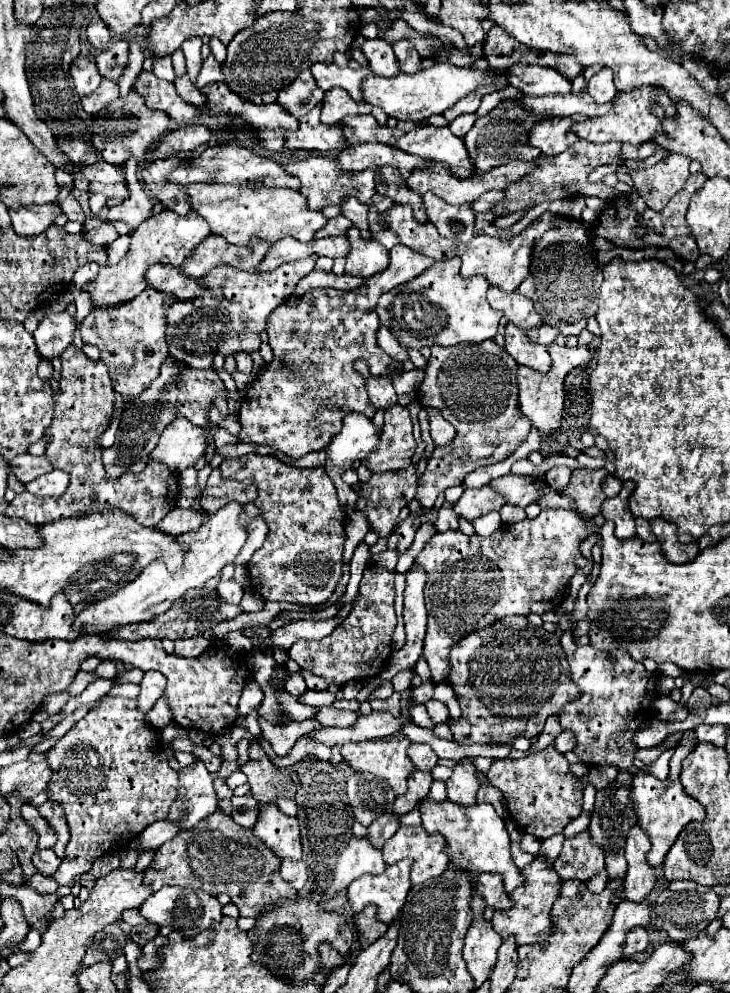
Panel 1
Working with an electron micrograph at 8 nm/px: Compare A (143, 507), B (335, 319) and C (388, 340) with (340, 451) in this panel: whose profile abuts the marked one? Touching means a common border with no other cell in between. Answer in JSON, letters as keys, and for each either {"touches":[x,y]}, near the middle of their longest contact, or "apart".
{"A":"apart","B":{"touches":[342,424]},"C":"apart"}

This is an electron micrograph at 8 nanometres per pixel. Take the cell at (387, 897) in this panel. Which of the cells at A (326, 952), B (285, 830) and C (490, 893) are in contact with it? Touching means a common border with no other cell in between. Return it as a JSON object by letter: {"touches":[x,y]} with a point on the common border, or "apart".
{"A":"apart","B":"apart","C":"apart"}

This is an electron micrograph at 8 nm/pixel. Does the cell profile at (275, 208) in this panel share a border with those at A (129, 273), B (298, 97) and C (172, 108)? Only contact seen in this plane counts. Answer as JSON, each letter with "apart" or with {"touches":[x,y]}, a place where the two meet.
{"A":{"touches":[203,219]},"B":"apart","C":"apart"}

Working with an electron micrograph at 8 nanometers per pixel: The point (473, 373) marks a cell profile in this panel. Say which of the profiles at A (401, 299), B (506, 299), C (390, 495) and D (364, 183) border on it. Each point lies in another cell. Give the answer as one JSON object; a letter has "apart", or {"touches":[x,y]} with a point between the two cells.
{"A":{"touches":[455,344]},"B":"apart","C":{"touches":[417,487]},"D":"apart"}

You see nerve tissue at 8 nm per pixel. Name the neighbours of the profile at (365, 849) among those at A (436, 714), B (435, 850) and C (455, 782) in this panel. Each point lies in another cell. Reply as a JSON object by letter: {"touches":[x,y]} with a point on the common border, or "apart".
{"A":"apart","B":{"touches":[383,857]},"C":"apart"}

